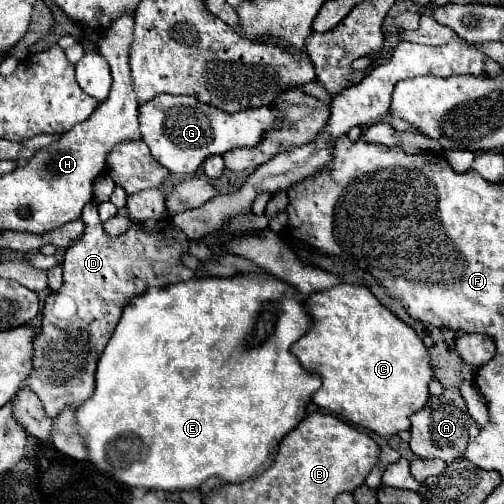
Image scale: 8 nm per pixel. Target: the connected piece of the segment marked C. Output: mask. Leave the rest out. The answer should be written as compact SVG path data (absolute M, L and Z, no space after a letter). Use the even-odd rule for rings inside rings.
M339 283L327 291L317 291L305 299L307 313L311 317L311 329L293 343L291 351L299 359L305 371L317 373L323 381L321 389L313 393L311 401L325 411L345 417L349 423L365 427L377 435L395 435L411 427L409 417L421 411L429 399L429 381L433 379L431 363L423 341L417 333L391 311L387 311L367 287Z

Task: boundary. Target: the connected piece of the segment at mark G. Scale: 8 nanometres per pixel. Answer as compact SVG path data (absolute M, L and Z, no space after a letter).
M159 95L155 101L139 107L139 123L143 141L151 149L151 155L171 173L193 175L199 165L211 155L223 155L237 147L255 147L261 143L269 129L277 129L283 121L269 107L247 109L247 113L219 113L209 105L199 103L195 97L171 97Z

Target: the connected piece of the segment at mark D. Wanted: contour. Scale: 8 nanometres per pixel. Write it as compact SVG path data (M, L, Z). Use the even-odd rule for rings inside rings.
M95 201L83 207L81 219L85 233L65 251L63 285L45 301L41 331L33 339L33 371L25 379L49 417L57 417L63 409L77 407L91 397L97 361L121 319L123 307L135 295L149 287L195 279L195 273L181 261L189 253L189 239L171 219L133 223L127 233L117 237L105 233Z

